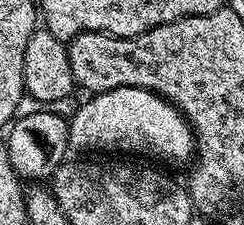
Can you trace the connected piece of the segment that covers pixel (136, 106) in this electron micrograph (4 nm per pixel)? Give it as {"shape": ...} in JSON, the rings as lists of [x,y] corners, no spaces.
{"shape":[[[116,88],[90,95],[77,108],[74,116],[68,117],[69,146],[77,154],[125,154],[121,152],[145,152],[161,160],[185,160],[194,155],[195,141],[189,121],[176,106],[148,88]]]}

